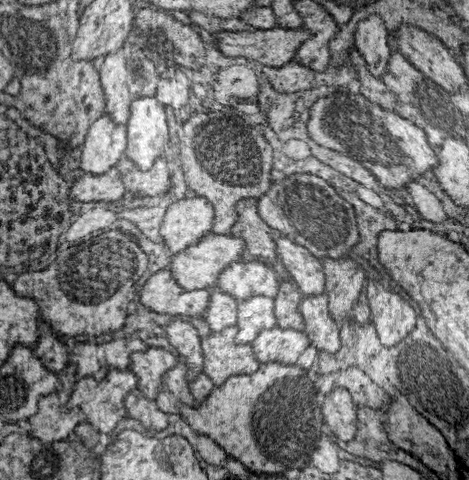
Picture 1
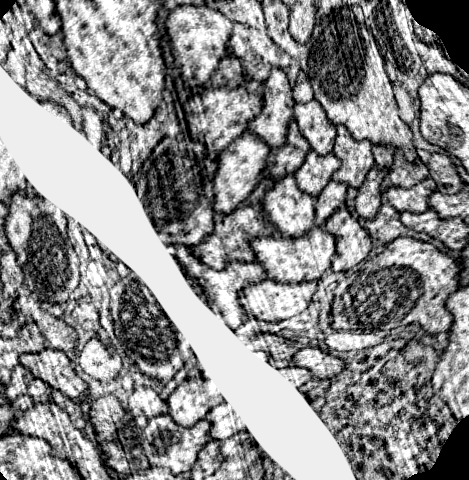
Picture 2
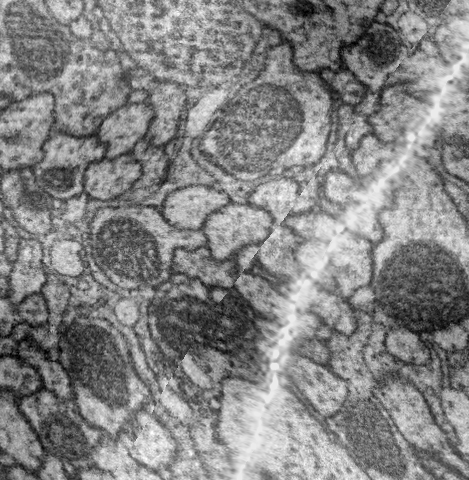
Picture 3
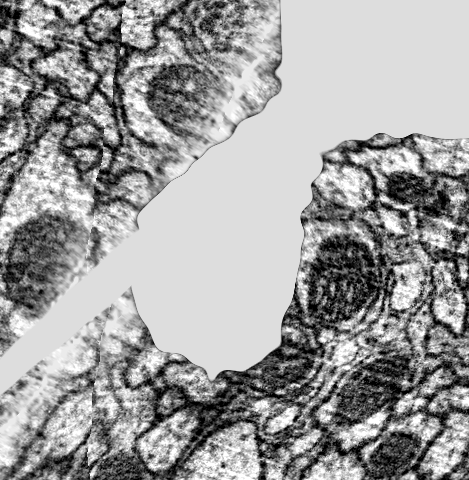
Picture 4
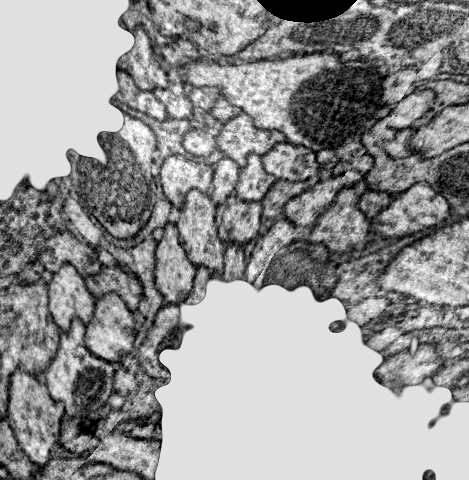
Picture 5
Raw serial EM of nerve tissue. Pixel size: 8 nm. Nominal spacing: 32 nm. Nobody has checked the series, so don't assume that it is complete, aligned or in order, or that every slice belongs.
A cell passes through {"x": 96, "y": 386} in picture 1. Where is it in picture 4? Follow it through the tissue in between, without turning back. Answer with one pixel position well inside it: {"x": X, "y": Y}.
{"x": 66, "y": 64}

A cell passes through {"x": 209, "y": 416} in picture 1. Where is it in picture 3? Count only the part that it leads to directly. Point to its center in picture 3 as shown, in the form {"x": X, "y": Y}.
{"x": 426, "y": 267}

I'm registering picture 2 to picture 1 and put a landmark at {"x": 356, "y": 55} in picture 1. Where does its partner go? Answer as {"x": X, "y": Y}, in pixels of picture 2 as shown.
{"x": 1, "y": 308}

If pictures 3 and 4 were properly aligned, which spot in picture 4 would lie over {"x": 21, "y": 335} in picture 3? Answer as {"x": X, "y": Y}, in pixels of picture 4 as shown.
{"x": 450, "y": 366}

